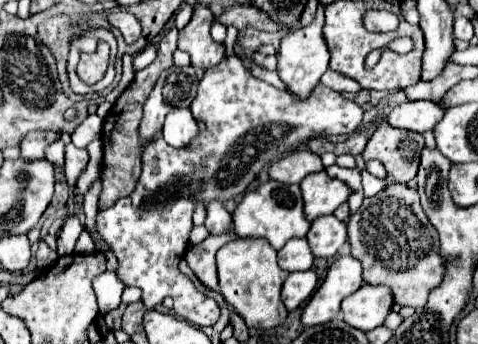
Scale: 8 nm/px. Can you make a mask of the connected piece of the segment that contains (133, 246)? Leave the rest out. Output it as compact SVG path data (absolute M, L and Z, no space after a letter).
M238 56L224 58L220 64L204 72L204 80L199 82L190 109L200 126L200 134L194 146L176 150L170 148L166 142L148 144L142 156L142 176L138 180L136 190L130 196L118 200L111 208L99 211L96 230L98 236L110 246L110 250L118 258L116 276L124 286L136 286L142 290L142 302L148 310L160 304L166 296L172 296L178 302L180 318L196 326L212 326L220 316L216 300L198 292L192 280L178 270L178 262L188 246L194 198L200 198L204 204L214 198L222 202L234 198L236 194L246 190L246 186L254 180L260 168L264 168L274 158L280 158L284 152L292 152L298 144L326 134L352 134L360 126L364 110L356 102L342 98L340 92L334 92L322 84L314 88L310 98L294 100L294 96L290 96L288 92L276 90L274 86L248 74Z

